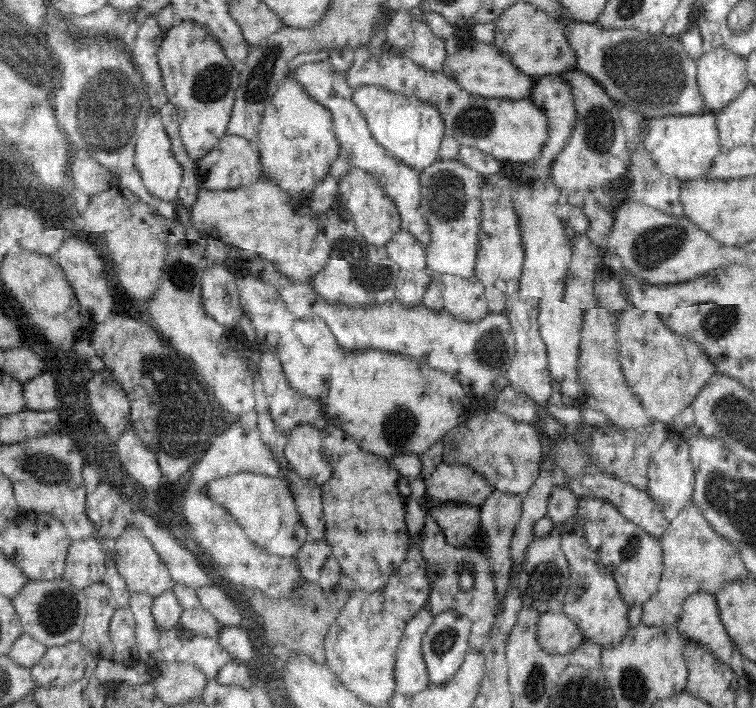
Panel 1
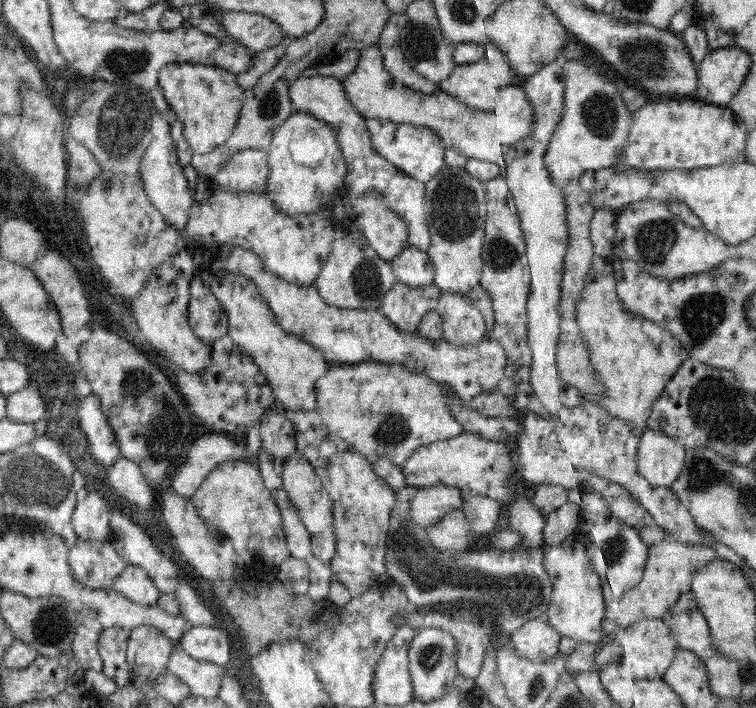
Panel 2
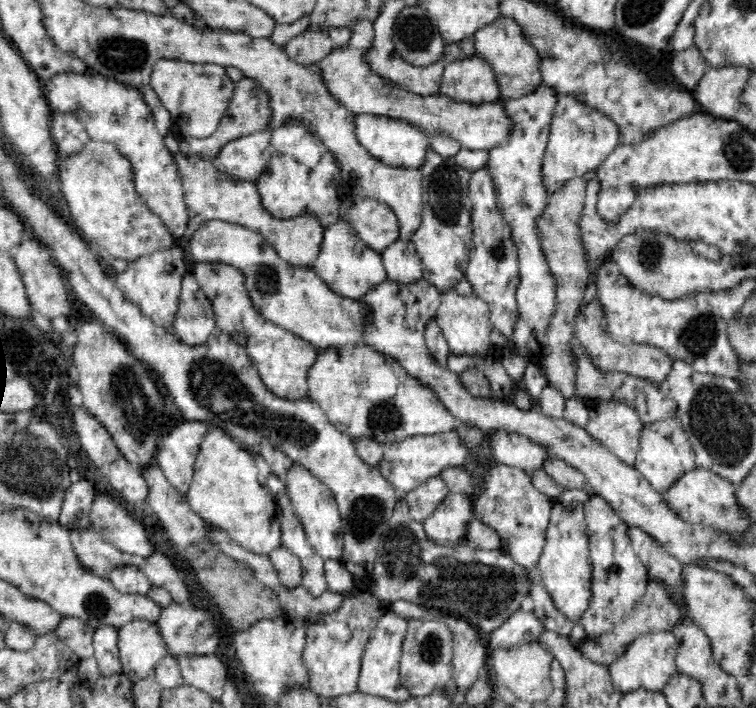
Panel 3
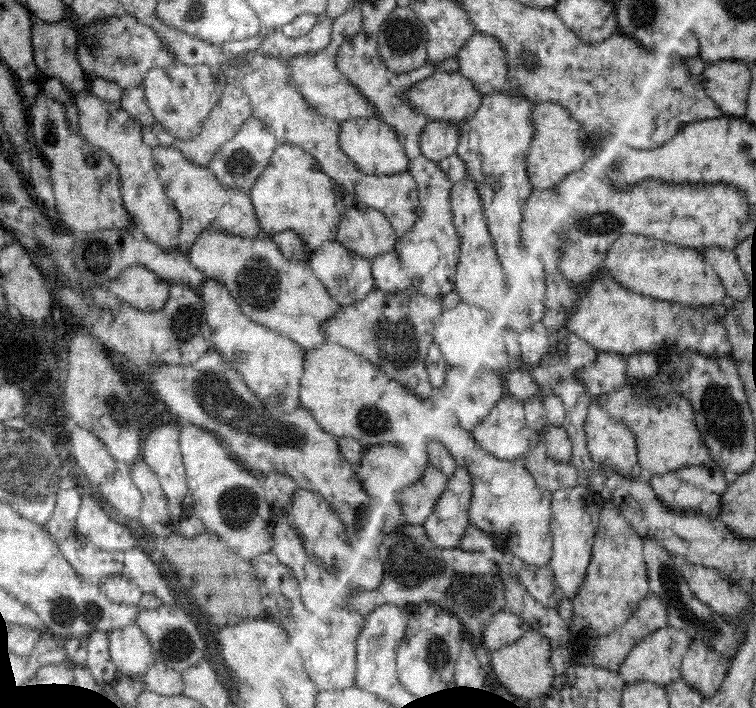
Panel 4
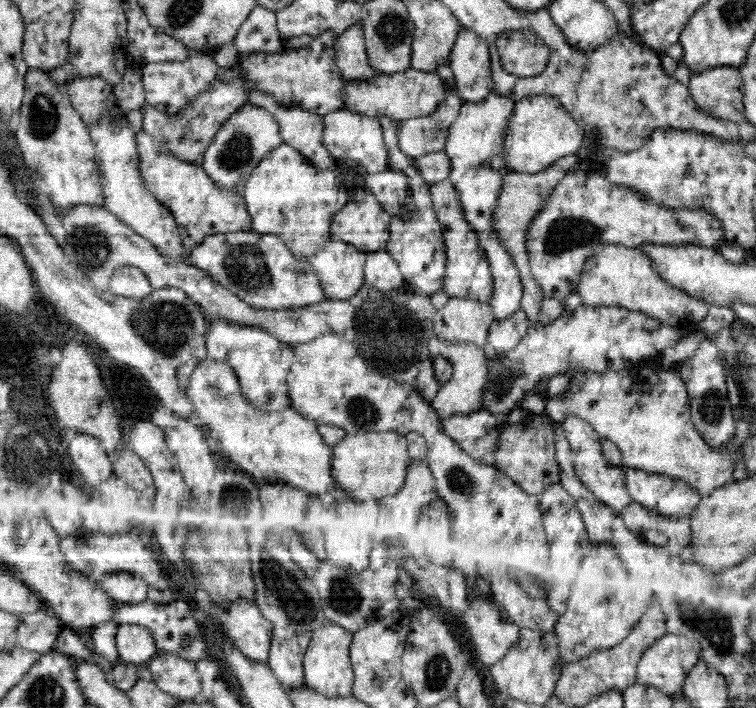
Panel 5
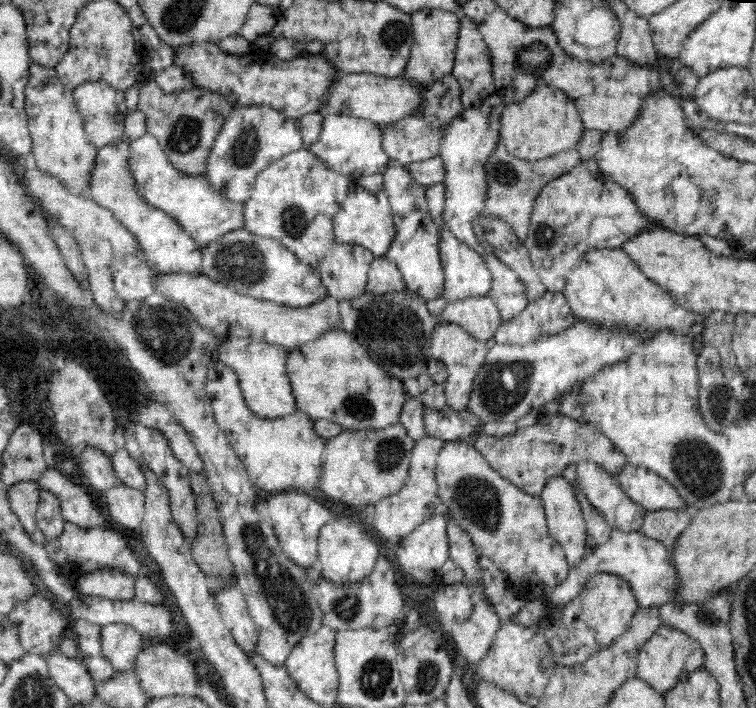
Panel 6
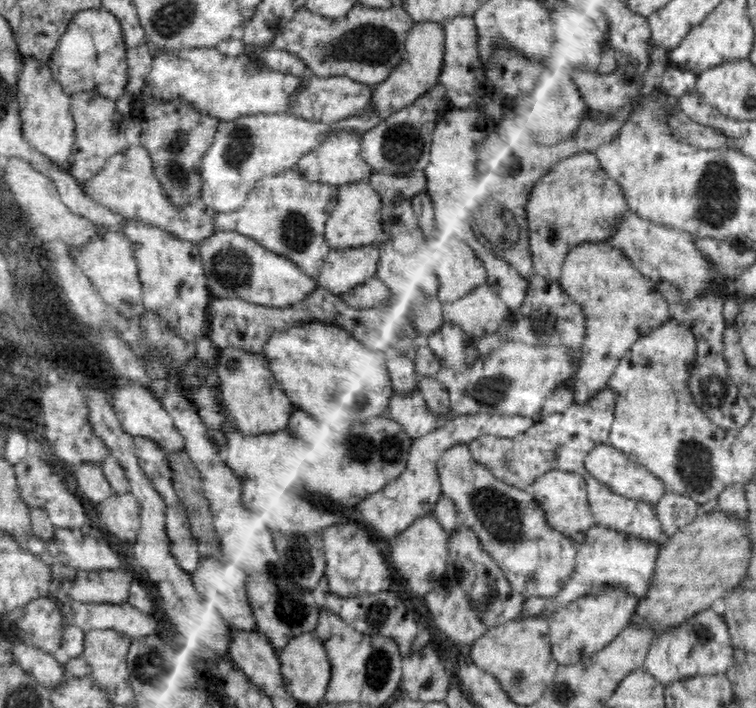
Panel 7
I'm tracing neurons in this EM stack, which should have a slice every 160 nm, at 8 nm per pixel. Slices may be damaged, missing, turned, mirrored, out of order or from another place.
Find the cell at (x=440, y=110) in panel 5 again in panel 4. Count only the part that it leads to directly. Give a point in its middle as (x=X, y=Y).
(x=440, y=140)

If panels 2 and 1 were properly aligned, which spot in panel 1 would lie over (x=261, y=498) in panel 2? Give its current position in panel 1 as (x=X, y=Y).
(x=269, y=488)

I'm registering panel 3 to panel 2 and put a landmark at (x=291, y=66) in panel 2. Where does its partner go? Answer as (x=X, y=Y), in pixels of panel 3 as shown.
(x=288, y=55)

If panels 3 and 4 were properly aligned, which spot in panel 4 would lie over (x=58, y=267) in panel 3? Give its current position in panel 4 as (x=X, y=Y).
(x=54, y=272)

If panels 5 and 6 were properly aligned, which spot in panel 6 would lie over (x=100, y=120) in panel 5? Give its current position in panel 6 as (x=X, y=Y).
(x=107, y=121)

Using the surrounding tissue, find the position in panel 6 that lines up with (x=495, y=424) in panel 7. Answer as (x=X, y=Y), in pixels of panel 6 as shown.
(x=492, y=429)

